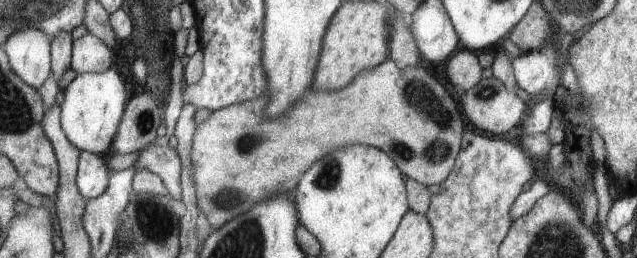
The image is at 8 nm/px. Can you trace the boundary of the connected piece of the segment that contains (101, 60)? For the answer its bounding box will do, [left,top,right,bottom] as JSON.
[70,33,116,73]

